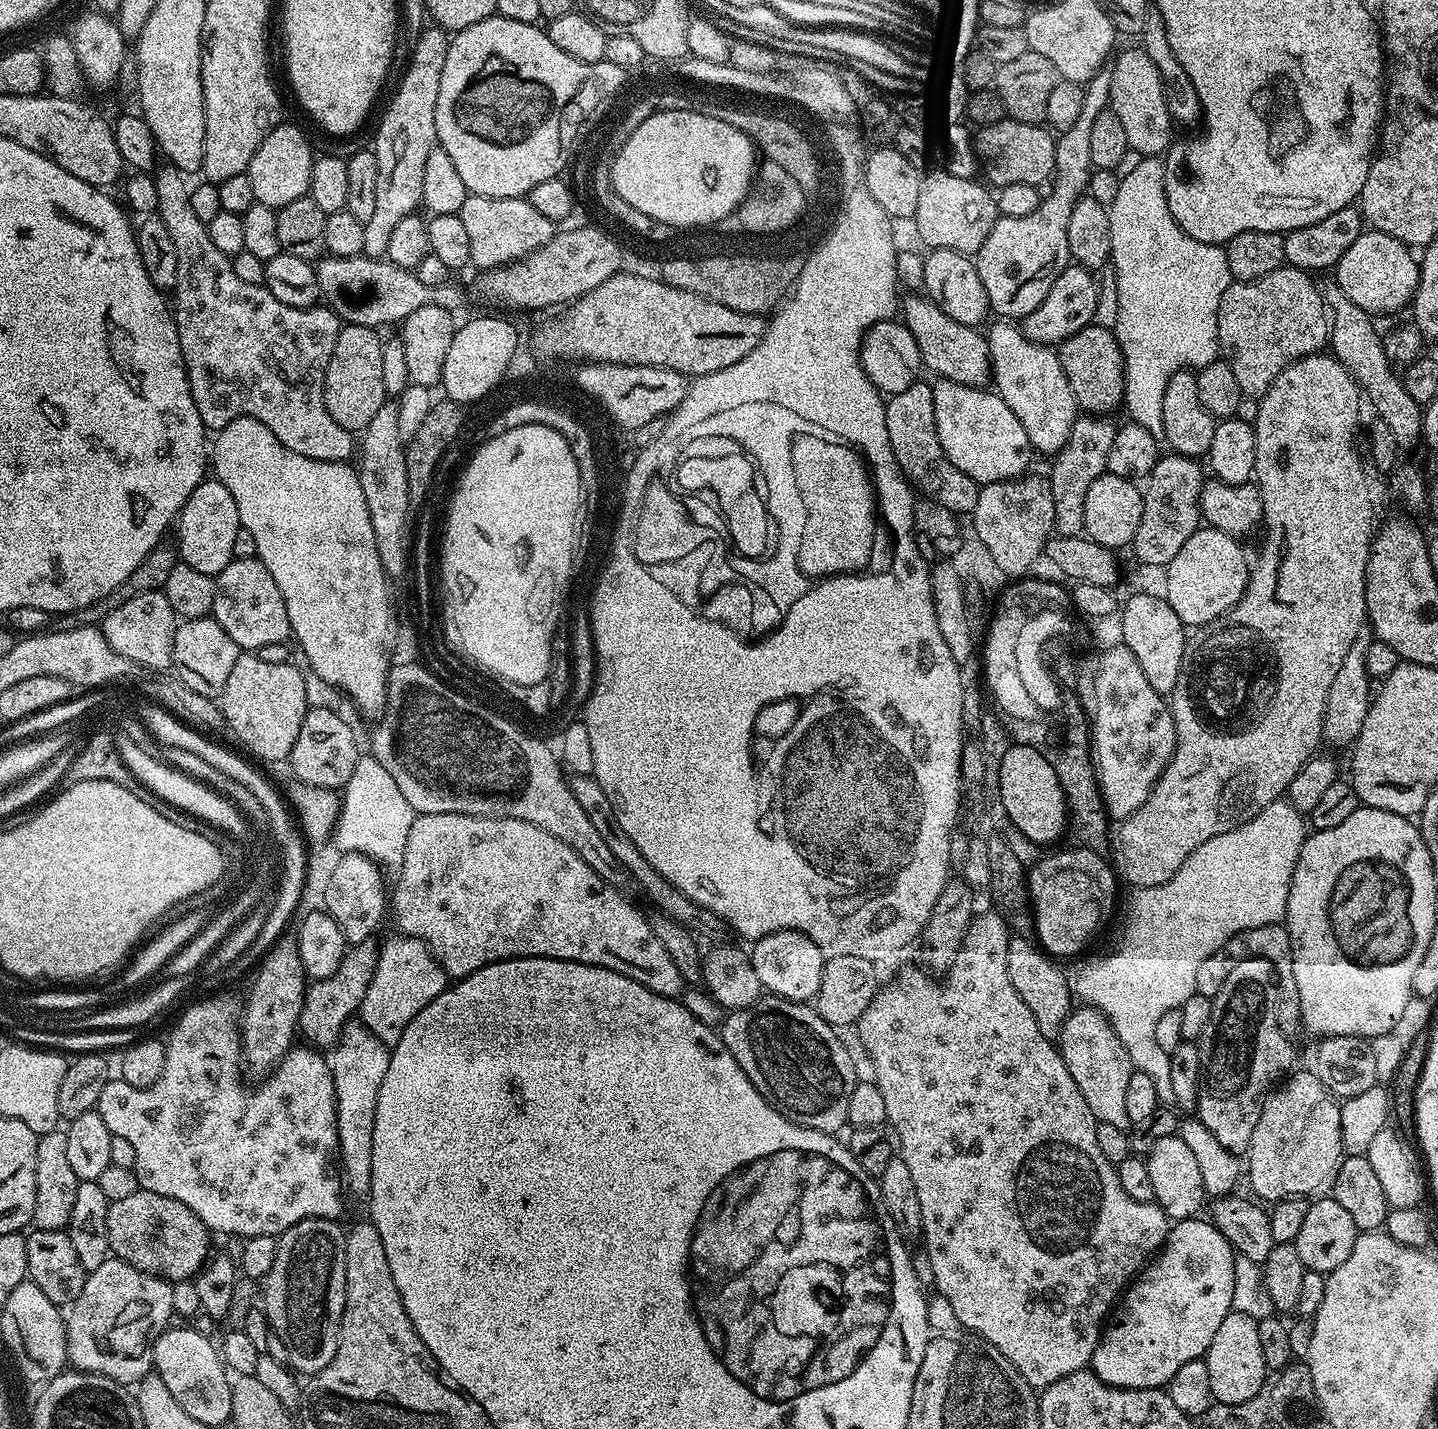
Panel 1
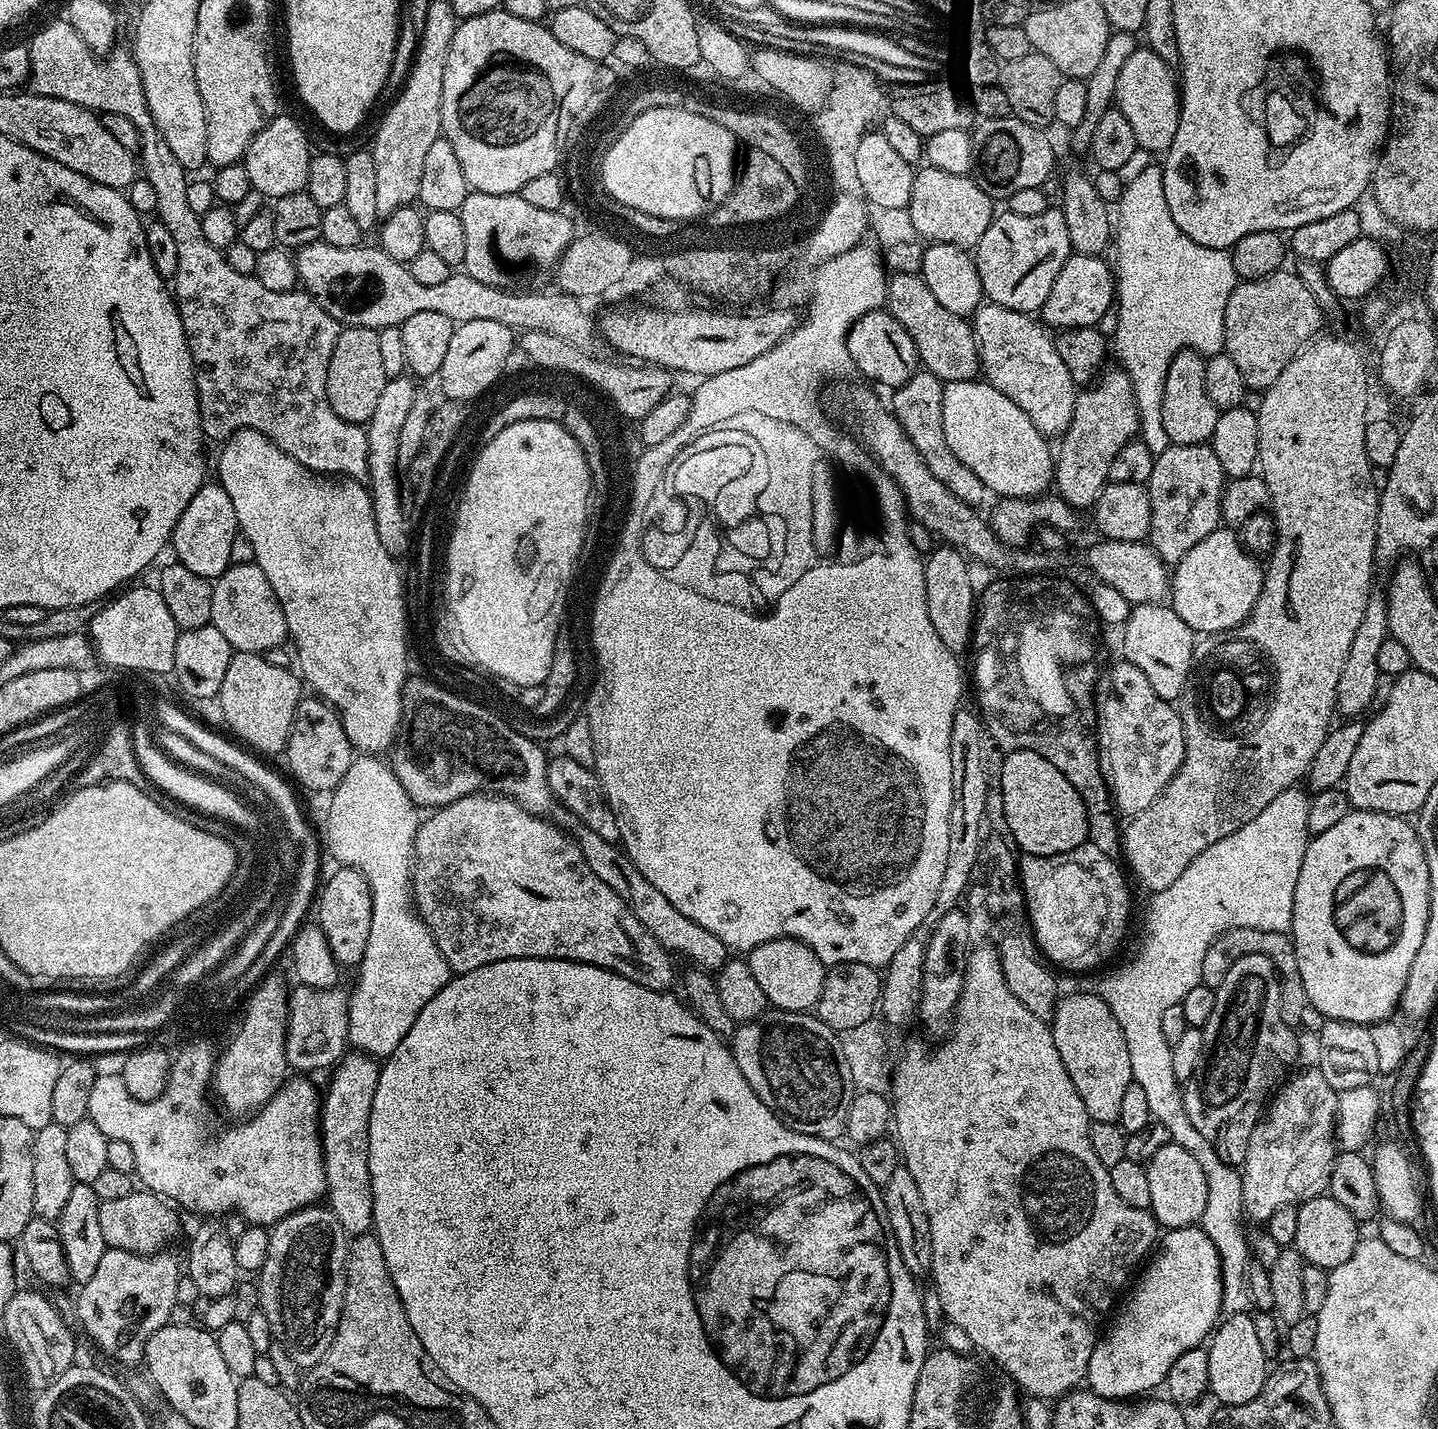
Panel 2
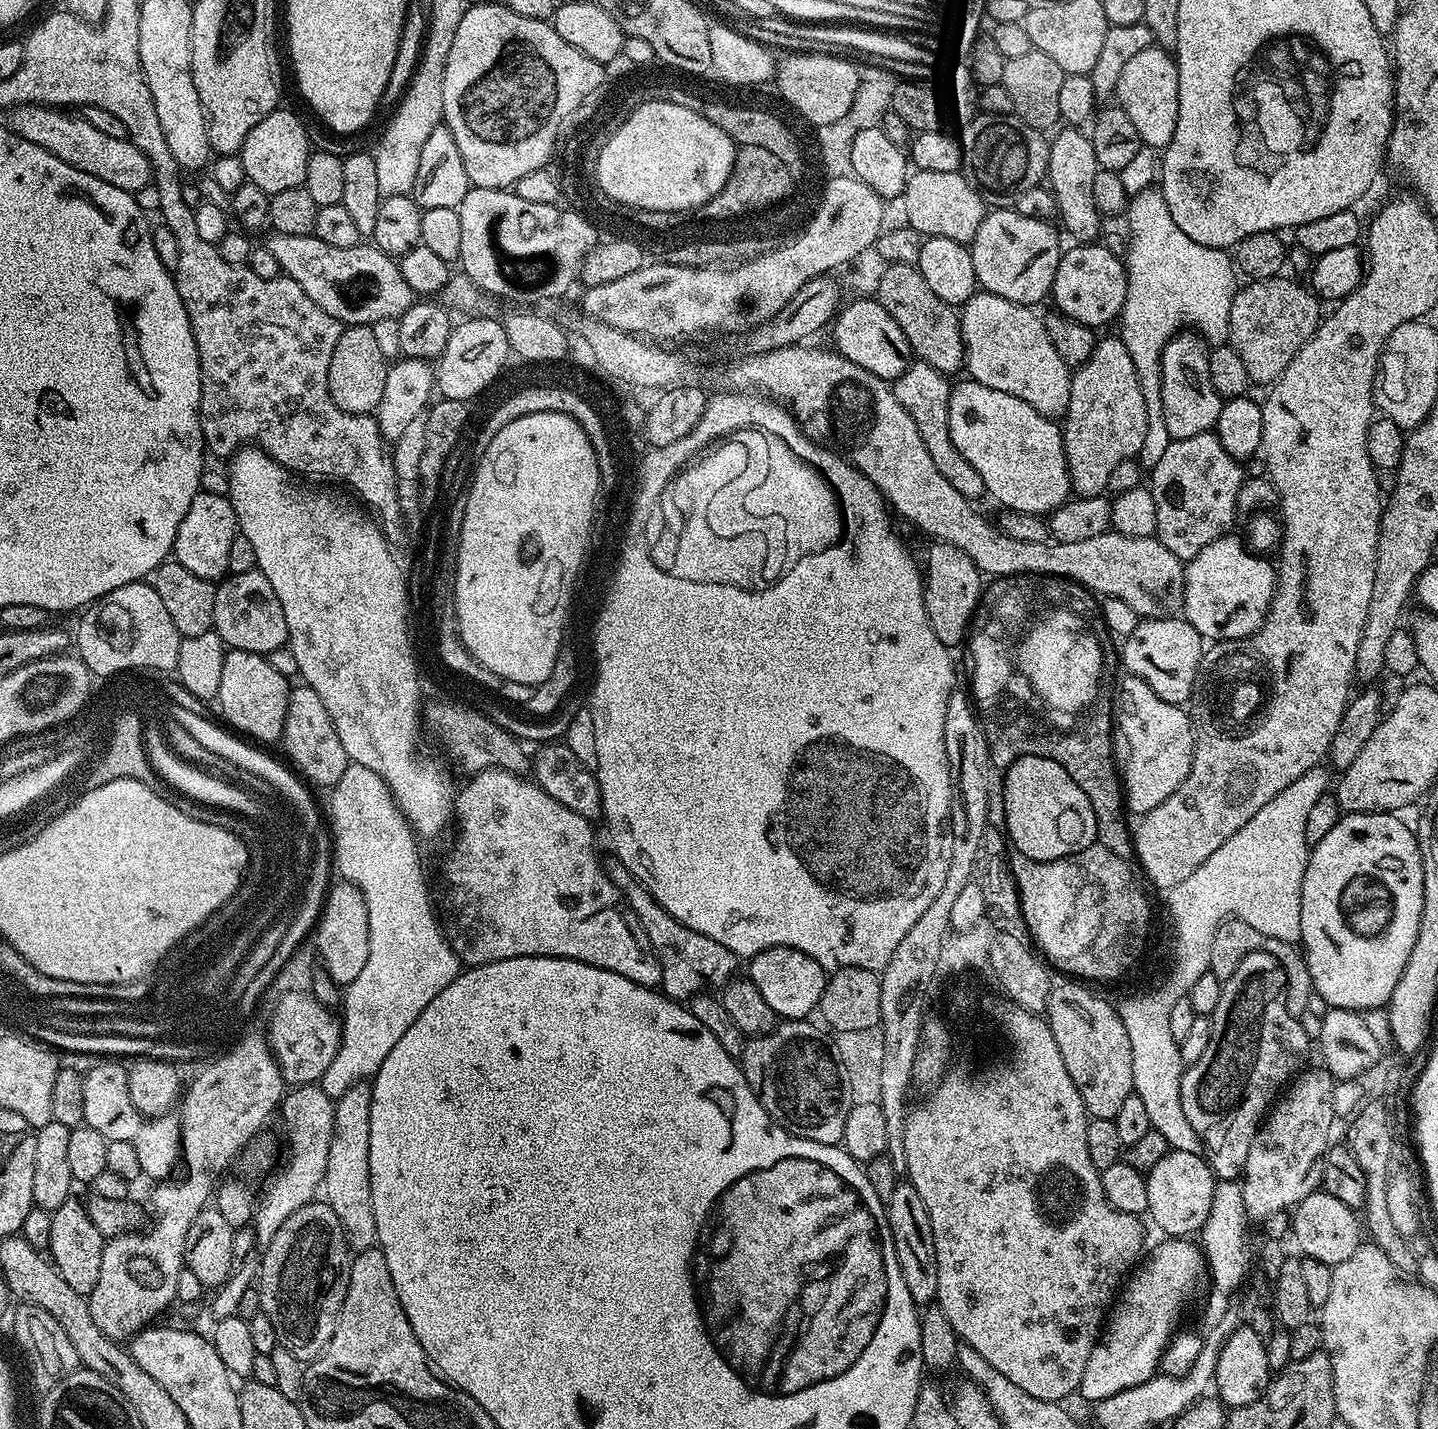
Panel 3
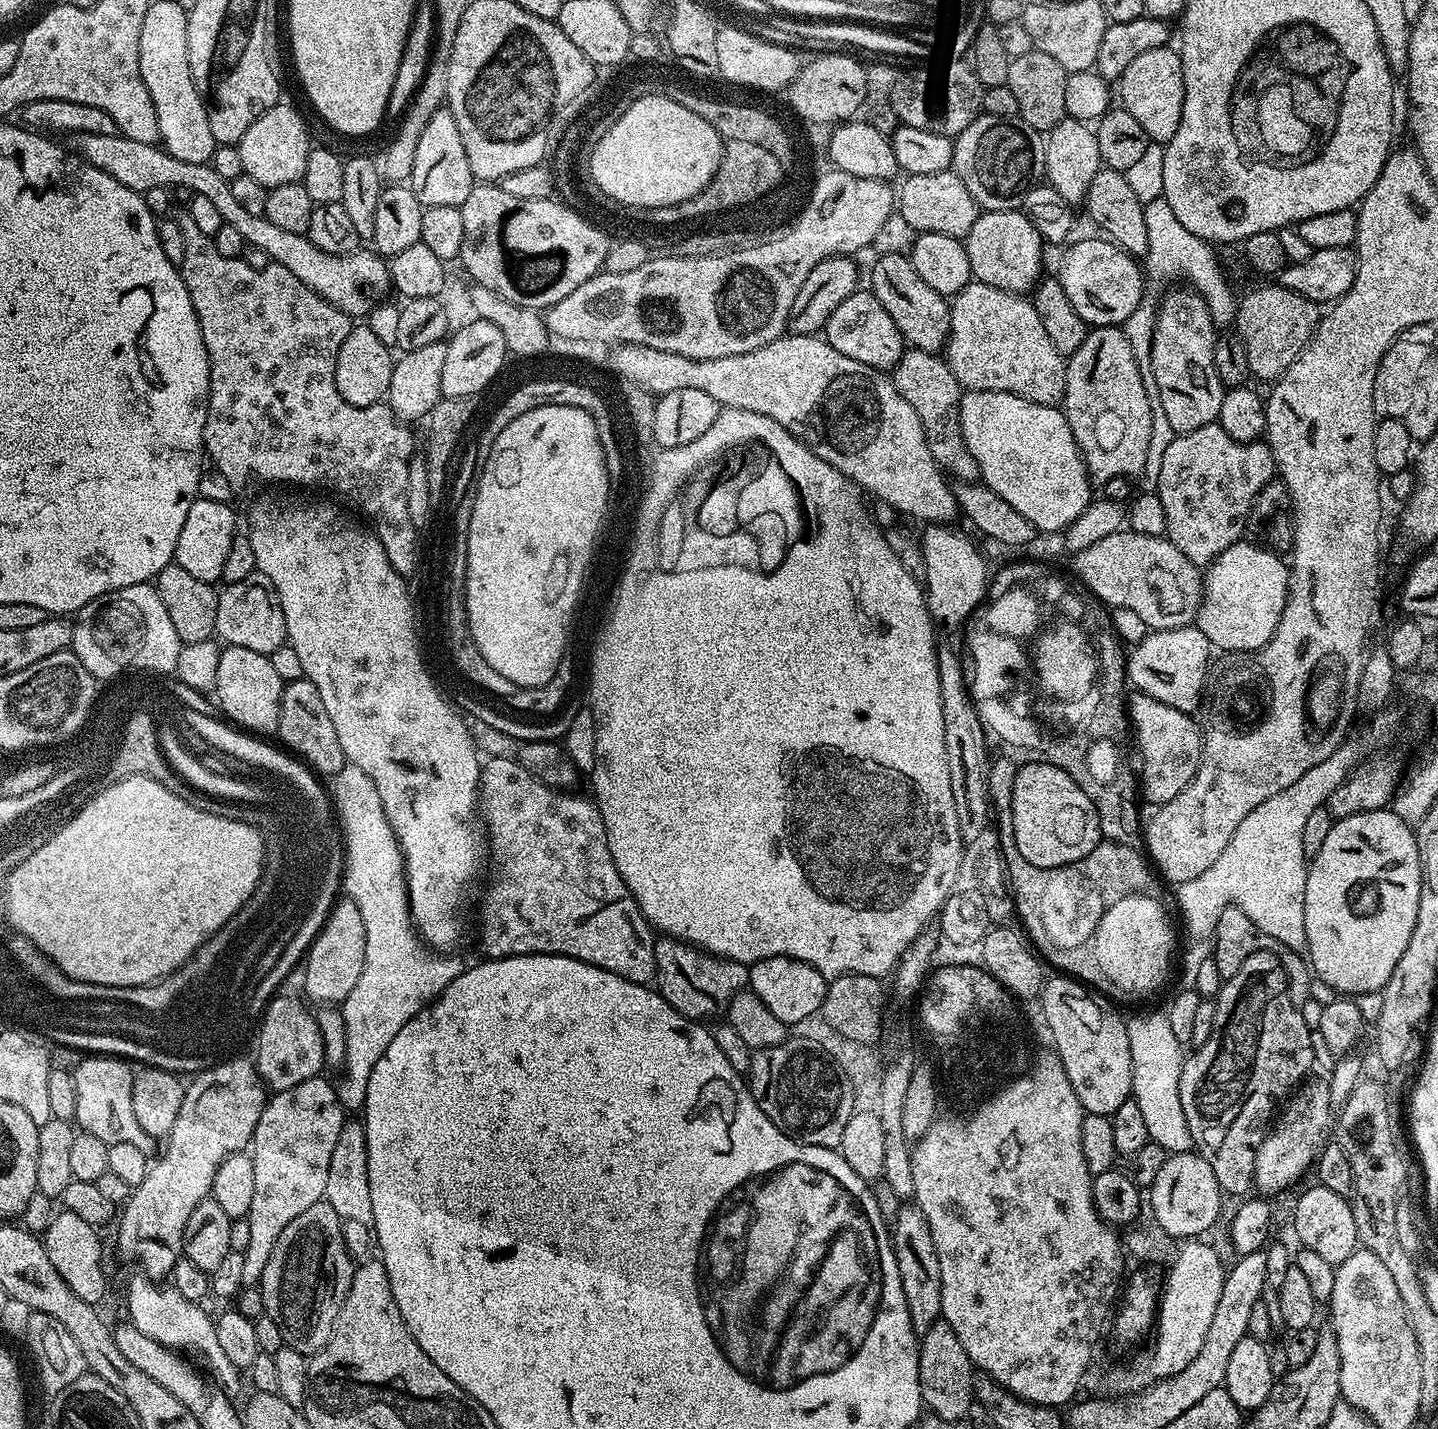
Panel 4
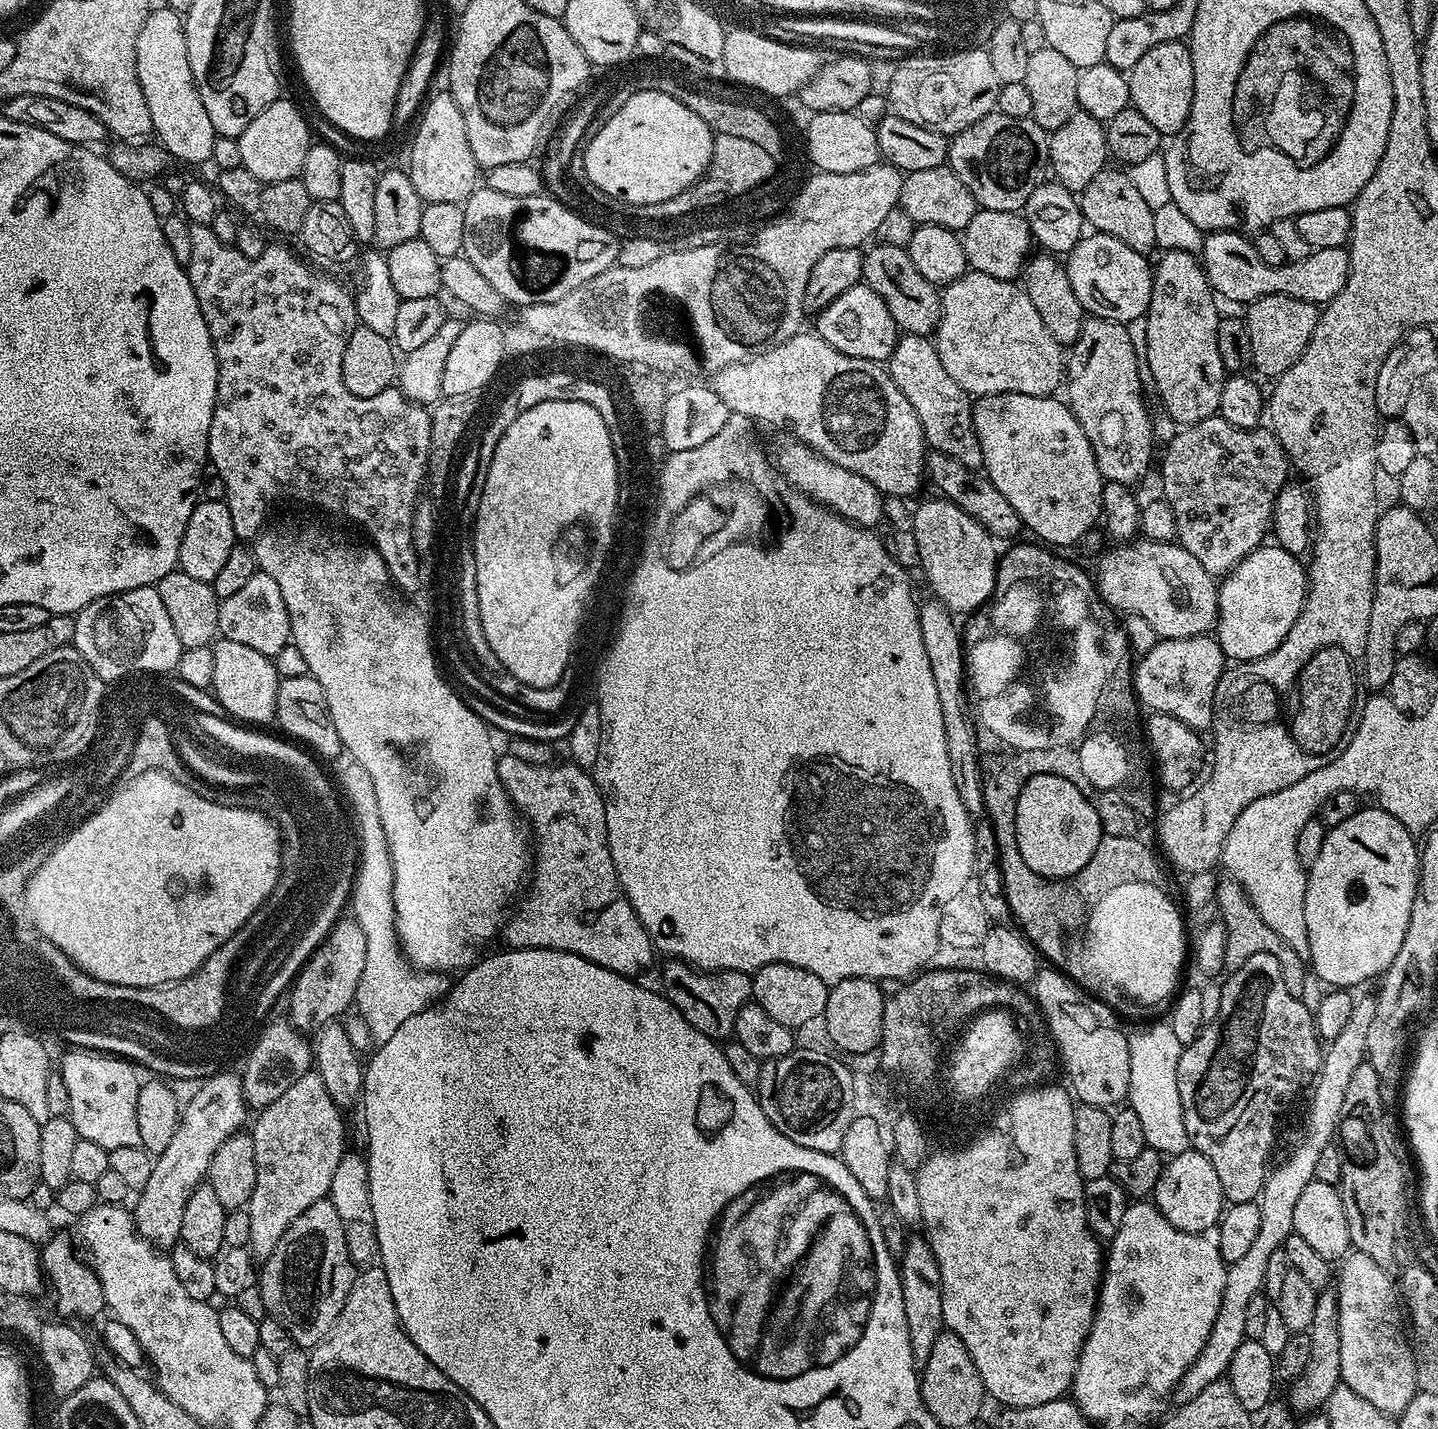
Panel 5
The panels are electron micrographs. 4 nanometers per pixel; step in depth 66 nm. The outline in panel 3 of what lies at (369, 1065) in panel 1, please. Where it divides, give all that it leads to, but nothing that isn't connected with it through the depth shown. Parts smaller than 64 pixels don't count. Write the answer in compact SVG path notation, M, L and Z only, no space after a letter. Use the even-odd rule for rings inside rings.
M361 1082L350 1086L346 1094L342 1094L333 1110L333 1138L330 1140L329 1157L322 1185L323 1199L338 1214L338 1222L342 1222L347 1235L364 1241L375 1237L374 1197L370 1194L370 1102L372 1101L372 1085Z

